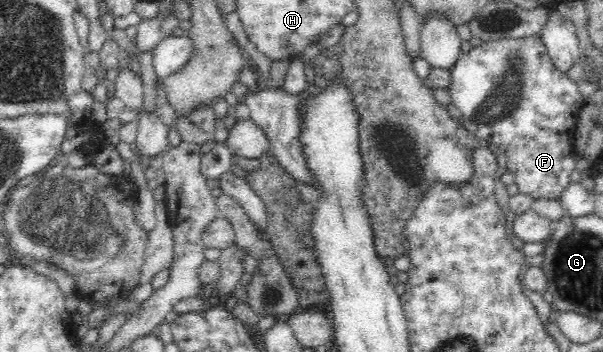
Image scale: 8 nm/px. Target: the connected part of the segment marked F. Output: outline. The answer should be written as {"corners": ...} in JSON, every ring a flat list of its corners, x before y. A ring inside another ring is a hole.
{"corners":[[538,35,482,42,480,46,459,55,455,66,450,69,450,77,451,84,447,86,447,91,452,104,461,112,460,123,477,138,487,140,501,156,508,159,508,170,513,173,519,192,529,194,534,199,558,199,572,182,571,175,576,169,574,138,579,110,585,101,577,83,570,80,567,73,559,73,555,69]]}

